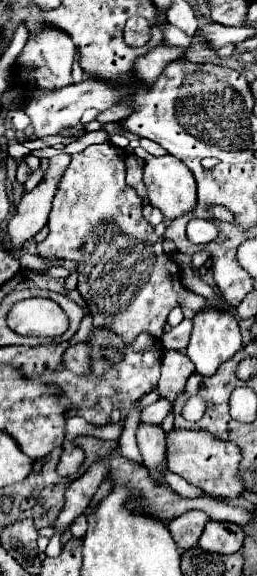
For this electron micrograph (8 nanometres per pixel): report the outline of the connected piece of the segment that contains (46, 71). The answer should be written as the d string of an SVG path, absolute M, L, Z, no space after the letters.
M42 29L32 35L22 49L16 67L34 71L34 81L42 89L62 89L72 85L74 43L60 31Z

